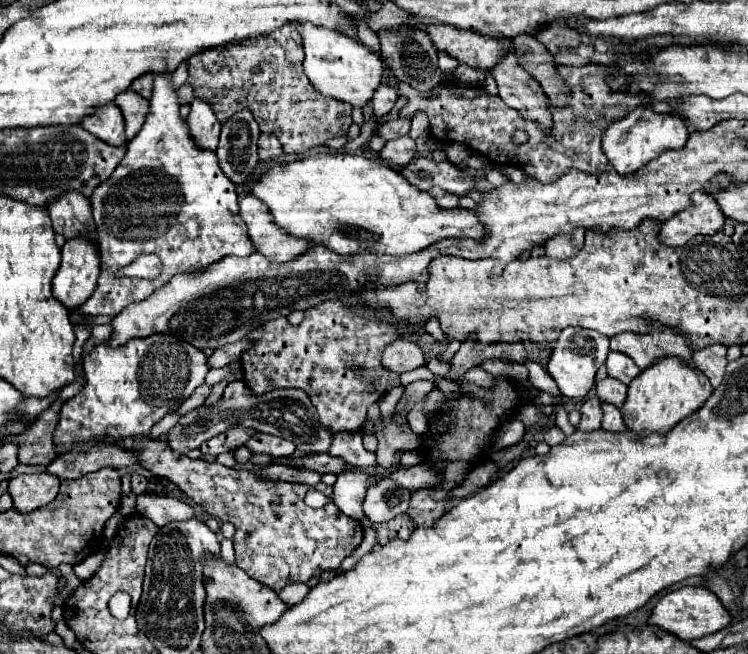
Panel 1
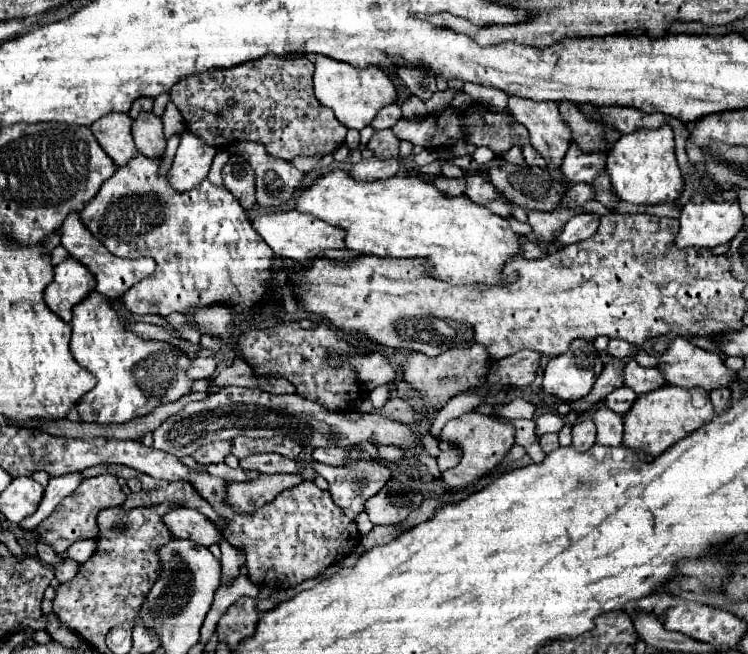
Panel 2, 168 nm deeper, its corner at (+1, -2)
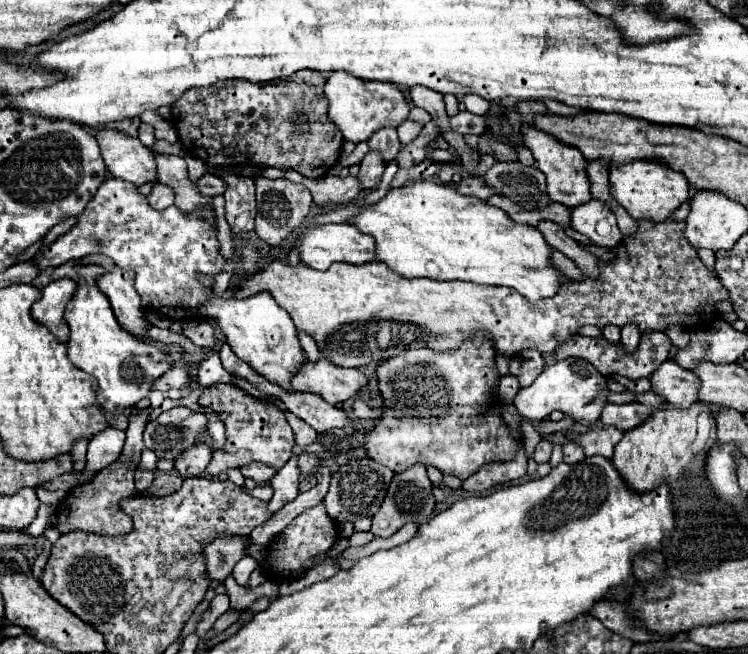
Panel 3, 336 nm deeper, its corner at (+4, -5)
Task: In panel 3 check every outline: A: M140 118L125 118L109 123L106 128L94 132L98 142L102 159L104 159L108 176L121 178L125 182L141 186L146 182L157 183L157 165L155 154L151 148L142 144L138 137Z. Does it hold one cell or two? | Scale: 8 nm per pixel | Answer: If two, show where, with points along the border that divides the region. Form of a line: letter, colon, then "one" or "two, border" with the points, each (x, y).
A: two, border (106, 128), (117, 129), (136, 138)

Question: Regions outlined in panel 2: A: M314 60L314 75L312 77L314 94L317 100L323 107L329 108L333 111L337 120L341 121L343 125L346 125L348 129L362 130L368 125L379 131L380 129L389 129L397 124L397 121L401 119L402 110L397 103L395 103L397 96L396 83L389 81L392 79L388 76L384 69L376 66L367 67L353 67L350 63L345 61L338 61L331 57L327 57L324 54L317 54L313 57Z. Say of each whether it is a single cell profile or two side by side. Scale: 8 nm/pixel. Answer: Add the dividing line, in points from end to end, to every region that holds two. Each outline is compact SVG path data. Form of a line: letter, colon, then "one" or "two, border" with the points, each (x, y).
A: two, border (394, 102), (385, 104), (374, 115), (370, 124)

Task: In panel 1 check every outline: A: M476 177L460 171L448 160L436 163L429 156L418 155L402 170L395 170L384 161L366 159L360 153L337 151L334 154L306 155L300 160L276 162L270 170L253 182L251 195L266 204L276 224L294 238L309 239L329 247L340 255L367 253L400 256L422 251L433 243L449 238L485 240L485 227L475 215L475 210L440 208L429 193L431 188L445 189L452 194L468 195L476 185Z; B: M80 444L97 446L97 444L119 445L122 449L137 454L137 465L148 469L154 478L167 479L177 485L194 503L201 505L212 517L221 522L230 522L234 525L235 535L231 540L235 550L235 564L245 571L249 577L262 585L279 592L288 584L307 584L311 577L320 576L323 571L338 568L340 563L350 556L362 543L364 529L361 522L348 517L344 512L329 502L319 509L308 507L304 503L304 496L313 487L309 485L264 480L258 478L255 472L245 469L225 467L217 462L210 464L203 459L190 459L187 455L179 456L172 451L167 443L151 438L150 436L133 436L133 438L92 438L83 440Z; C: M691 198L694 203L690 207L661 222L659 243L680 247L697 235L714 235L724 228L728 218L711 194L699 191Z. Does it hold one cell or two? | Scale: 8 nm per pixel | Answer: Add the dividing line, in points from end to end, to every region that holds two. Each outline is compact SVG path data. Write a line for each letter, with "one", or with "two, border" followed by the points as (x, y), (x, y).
A: two, border (400, 170), (399, 172), (408, 181), (420, 189), (428, 191)
B: one
C: one

